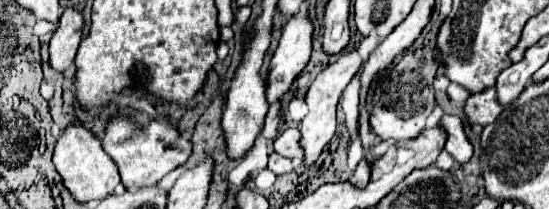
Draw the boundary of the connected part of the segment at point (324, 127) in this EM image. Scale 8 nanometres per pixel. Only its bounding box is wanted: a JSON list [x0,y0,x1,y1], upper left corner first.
[299,52,361,166]

